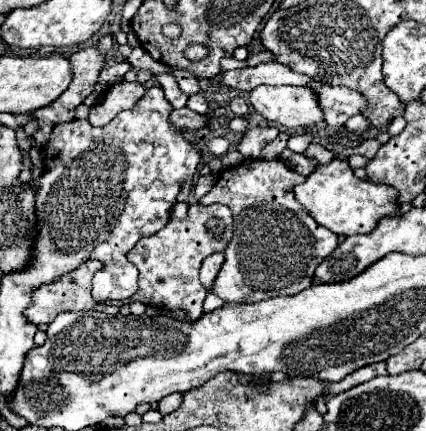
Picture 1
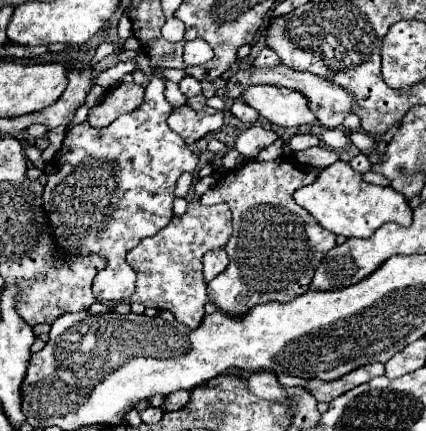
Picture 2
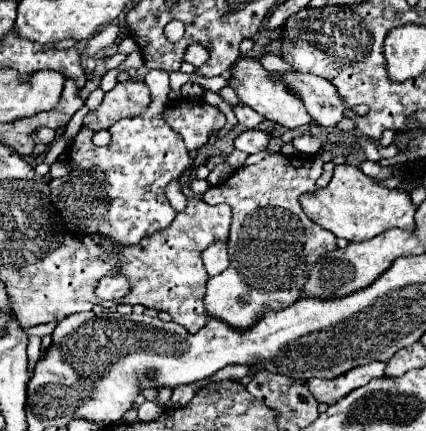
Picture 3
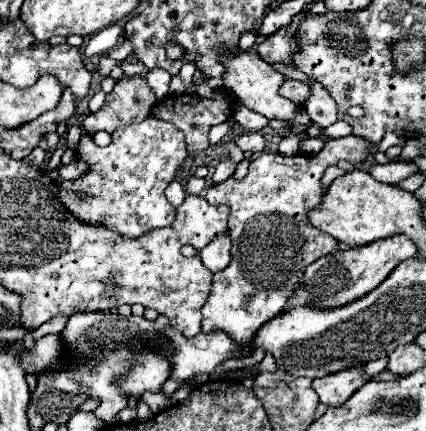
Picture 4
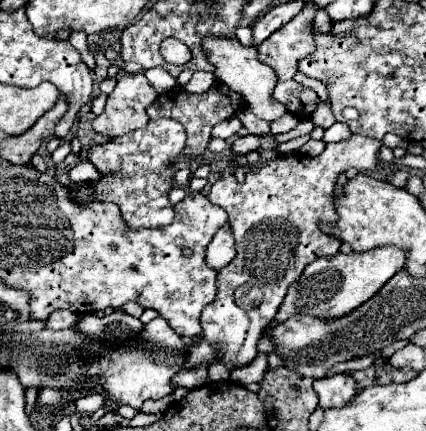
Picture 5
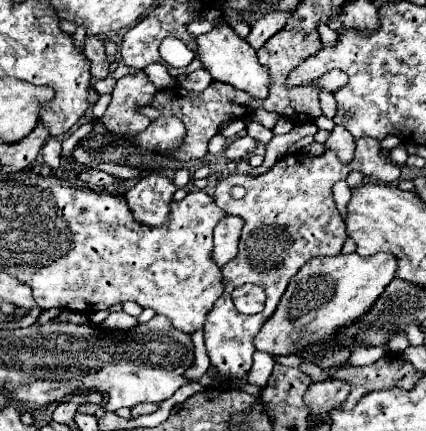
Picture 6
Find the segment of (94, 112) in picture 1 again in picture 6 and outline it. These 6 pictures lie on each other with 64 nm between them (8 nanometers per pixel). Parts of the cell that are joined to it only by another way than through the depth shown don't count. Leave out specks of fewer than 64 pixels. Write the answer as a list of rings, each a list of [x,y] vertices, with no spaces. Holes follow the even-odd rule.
[[[132,72],[128,76],[122,76],[116,82],[116,88],[112,92],[112,102],[102,116],[102,126],[110,134],[138,134],[144,128],[148,128],[150,120],[136,112],[138,106],[146,106],[152,96],[156,94],[156,86],[148,80],[144,72]]]

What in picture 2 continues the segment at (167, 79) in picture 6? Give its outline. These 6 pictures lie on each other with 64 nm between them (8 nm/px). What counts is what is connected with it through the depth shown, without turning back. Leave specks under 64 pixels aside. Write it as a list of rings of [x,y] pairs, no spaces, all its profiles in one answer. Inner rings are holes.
[[[154,72],[146,86],[144,104],[138,108],[138,112],[124,114],[110,126],[100,130],[94,130],[92,126],[82,122],[66,132],[64,144],[54,160],[60,172],[52,174],[44,186],[44,210],[48,212],[48,220],[58,246],[66,254],[98,254],[108,261],[106,268],[94,280],[94,296],[100,302],[122,302],[130,298],[130,294],[134,292],[136,274],[126,264],[128,250],[132,250],[142,238],[154,236],[158,230],[168,226],[168,222],[174,218],[172,200],[176,180],[184,172],[194,172],[198,164],[198,156],[166,124],[172,106],[164,98],[164,86],[166,78],[162,76],[162,72]]]

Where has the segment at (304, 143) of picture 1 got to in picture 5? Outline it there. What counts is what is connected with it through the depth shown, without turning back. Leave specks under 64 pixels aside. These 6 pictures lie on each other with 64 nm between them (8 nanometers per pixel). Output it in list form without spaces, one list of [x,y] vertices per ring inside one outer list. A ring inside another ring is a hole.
[[[310,140],[310,142],[306,142],[304,146],[302,146],[302,154],[306,154],[306,156],[318,156],[318,154],[322,154],[324,152],[324,148],[326,148],[326,144],[322,142],[322,140]]]

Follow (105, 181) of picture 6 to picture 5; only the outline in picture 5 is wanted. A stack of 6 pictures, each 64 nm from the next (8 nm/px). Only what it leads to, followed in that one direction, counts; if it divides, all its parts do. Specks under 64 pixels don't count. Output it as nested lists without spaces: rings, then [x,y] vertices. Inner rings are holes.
[[[82,160],[74,168],[76,168],[76,182],[96,182],[96,180],[100,180],[104,176],[88,160]]]

